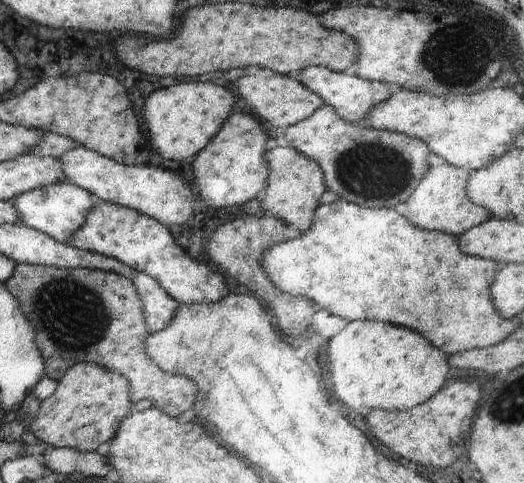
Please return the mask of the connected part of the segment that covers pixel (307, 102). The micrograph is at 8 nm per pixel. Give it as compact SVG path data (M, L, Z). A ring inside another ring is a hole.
M259 69L255 75L237 79L237 93L239 93L239 99L246 100L248 109L253 111L253 115L261 123L280 128L281 132L291 125L311 117L317 109L325 105L317 93L303 87L302 83L289 79L287 75L277 75L269 69Z

